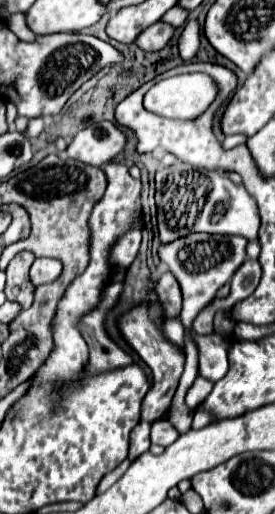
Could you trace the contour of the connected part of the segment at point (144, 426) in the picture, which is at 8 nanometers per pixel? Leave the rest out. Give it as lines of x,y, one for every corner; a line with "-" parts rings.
139,422
133,432
131,432
131,448
129,448
129,460
135,460
137,456
141,456
143,452
149,450
151,442
149,442
149,422

